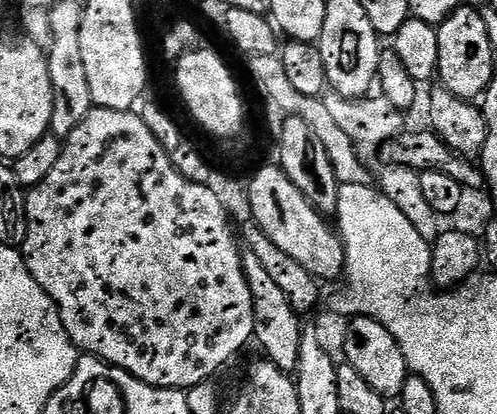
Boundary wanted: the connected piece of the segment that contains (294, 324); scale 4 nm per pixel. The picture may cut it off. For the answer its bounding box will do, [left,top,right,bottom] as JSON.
[242,249,304,374]

